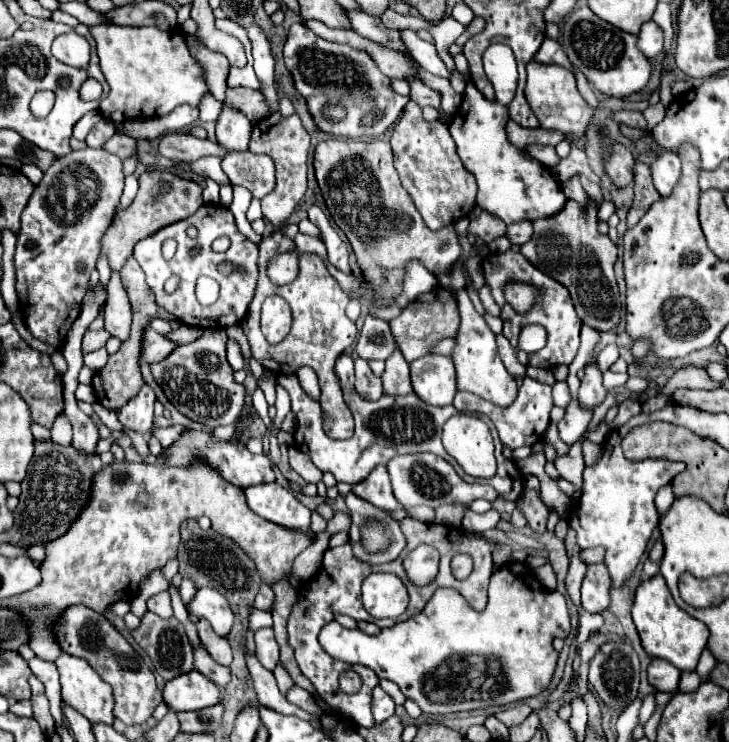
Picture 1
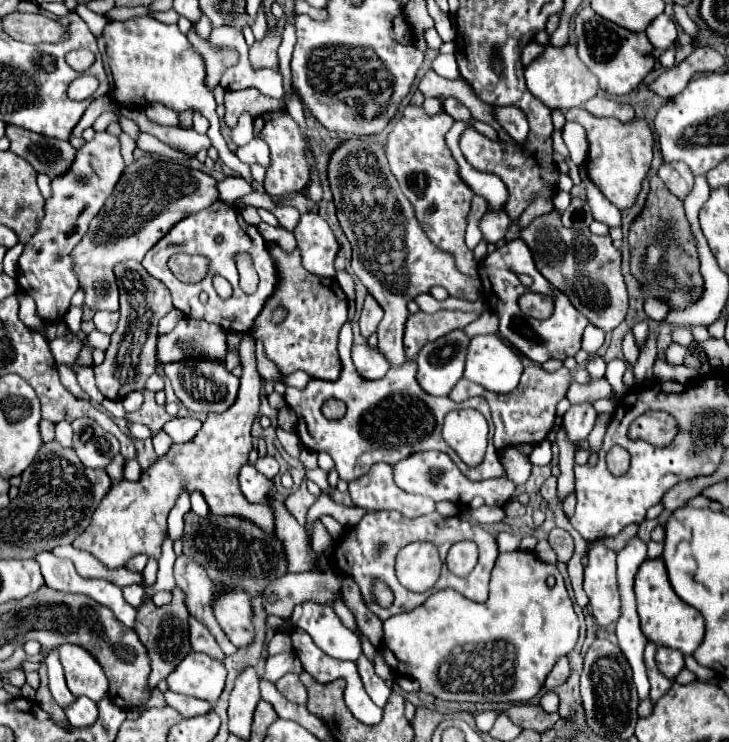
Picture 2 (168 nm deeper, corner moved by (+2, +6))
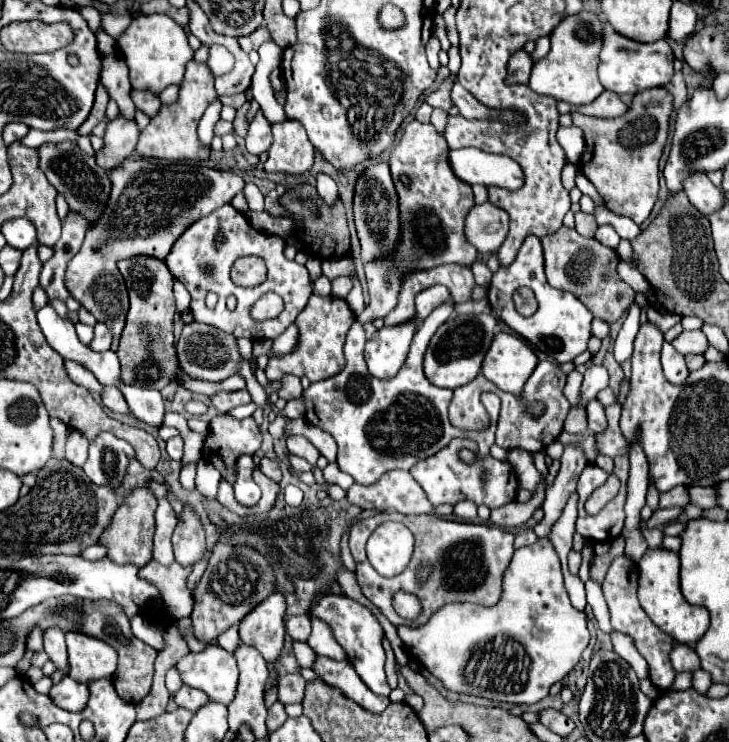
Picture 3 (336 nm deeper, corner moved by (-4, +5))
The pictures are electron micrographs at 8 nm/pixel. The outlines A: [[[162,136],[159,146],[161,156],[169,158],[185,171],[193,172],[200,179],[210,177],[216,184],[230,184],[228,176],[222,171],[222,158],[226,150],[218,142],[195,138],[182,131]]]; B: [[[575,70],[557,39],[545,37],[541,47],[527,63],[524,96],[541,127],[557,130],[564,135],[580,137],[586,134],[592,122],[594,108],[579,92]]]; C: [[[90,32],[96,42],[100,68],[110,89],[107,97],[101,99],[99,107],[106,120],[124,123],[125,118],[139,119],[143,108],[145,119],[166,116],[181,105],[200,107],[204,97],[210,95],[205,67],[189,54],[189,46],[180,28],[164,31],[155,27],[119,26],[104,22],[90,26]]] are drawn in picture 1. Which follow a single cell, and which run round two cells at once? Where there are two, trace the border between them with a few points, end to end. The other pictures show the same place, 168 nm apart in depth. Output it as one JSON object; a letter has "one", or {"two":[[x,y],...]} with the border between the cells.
{"A":{"two":[[221,159],[217,155],[210,154],[204,155],[192,162],[181,162],[178,165]]},"B":{"two":[[533,59],[542,63],[555,63],[573,70]]},"C":"one"}

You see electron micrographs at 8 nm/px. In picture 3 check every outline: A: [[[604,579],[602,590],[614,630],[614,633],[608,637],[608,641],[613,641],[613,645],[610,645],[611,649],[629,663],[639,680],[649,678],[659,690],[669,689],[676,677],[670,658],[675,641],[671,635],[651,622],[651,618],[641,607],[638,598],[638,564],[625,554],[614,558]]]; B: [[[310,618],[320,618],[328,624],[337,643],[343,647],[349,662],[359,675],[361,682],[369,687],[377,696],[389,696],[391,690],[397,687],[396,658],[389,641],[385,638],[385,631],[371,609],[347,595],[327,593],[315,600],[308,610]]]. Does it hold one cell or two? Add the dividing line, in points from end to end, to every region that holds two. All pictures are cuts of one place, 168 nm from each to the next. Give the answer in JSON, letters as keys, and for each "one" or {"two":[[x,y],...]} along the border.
{"A":{"two":[[614,631],[626,634],[632,640],[633,646],[646,662],[649,677]]},"B":{"two":[[384,637],[382,642],[385,653],[383,669],[387,684],[392,689]]}}

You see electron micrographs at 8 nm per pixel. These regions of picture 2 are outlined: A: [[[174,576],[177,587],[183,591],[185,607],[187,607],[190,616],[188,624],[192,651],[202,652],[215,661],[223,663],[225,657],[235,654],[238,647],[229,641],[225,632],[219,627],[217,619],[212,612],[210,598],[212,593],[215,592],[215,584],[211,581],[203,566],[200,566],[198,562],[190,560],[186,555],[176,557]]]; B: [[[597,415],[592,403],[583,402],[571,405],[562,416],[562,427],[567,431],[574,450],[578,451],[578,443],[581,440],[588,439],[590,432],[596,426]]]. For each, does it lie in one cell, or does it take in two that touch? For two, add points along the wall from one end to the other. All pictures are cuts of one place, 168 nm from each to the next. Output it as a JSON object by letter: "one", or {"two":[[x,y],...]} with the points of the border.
{"A":{"two":[[190,617],[197,618],[207,628],[225,656]]},"B":"one"}

